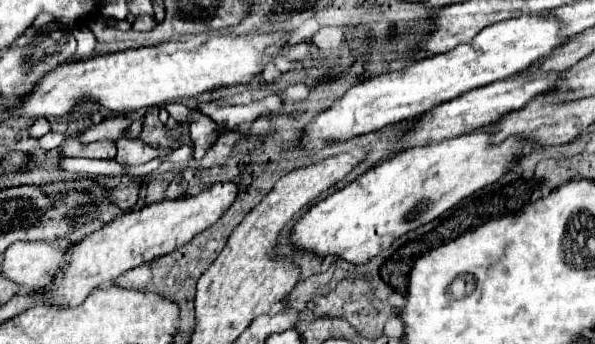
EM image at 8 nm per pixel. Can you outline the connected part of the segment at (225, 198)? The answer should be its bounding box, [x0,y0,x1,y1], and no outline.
[45,182,237,306]

